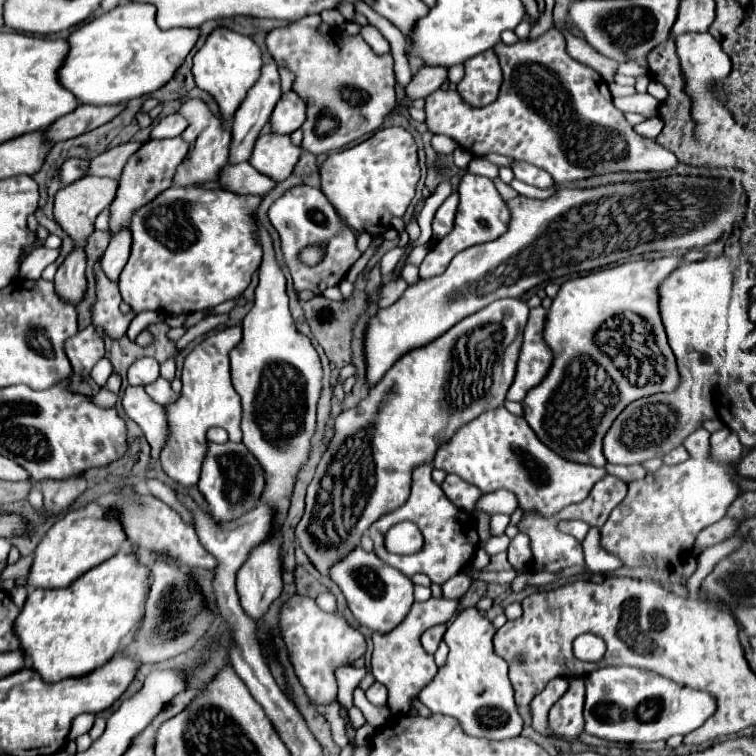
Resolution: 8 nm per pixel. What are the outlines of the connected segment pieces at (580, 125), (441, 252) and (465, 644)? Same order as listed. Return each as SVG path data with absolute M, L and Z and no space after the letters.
M551 28L537 40L519 40L513 46L499 42L495 46L497 60L503 70L503 84L499 98L485 106L473 108L461 100L457 90L437 90L425 98L425 124L431 134L445 134L453 138L461 148L469 150L475 156L489 152L503 154L511 160L525 160L547 170L555 184L569 180L579 180L605 172L619 170L671 170L677 166L673 152L659 146L655 140L639 136L633 126L625 120L623 112L613 106L611 92L605 80L589 66L579 64L565 52L565 38L559 30Z
M465 174L459 182L457 192L461 196L461 202L457 208L455 228L443 240L439 240L433 246L433 250L425 256L425 260L421 264L421 278L433 278L433 276L443 274L447 270L449 262L453 260L453 256L459 254L461 250L475 246L475 244L491 242L507 232L507 222L511 220L511 210L507 210L507 202L495 190L495 184L491 178L477 176L477 174Z
M467 608L459 612L455 622L445 632L445 644L449 646L447 664L437 672L437 676L419 692L419 700L433 712L445 714L459 720L461 728L469 736L505 740L521 734L523 718L517 712L513 700L513 688L507 678L507 662L499 658L493 650L495 626L477 612L477 608Z

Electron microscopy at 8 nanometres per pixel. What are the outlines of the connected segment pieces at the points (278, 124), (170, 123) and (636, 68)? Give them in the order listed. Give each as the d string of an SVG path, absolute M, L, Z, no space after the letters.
M291 90L283 94L271 114L271 128L275 134L291 134L305 122L305 102Z
M171 114L167 118L161 118L157 124L153 124L151 138L175 138L181 136L187 128L187 120L181 114Z
M625 62L620 64L617 69L618 74L625 74L625 76L633 76L633 78L639 78L639 76L645 76L647 74L647 68L635 64L635 62Z

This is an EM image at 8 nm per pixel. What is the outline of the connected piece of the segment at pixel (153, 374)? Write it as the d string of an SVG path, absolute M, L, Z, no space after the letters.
M139 358L131 364L127 378L129 378L129 384L147 386L155 378L159 378L159 362L155 358Z

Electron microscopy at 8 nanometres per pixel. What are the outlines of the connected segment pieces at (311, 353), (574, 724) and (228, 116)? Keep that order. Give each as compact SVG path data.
M255 216L255 224L257 224L257 244L263 250L263 260L259 266L259 284L255 288L255 304L243 320L243 340L231 350L229 356L231 356L233 388L241 396L241 404L243 404L243 420L241 420L243 444L255 454L255 458L265 470L267 486L263 490L261 502L267 502L269 506L277 510L275 524L279 526L283 524L289 510L289 498L293 492L297 470L301 468L301 464L307 460L307 454L309 454L309 442L315 430L315 406L321 392L321 362L309 338L297 332L295 322L291 318L291 312L287 306L287 294L285 294L285 276L275 260L273 238L259 224L257 216Z
M569 678L567 692L553 704L549 712L551 730L573 742L583 732L583 700L585 700L585 682L583 678Z
M217 28L205 42L205 46L195 54L193 58L193 76L201 90L209 92L213 100L219 106L219 114L223 124L229 128L235 110L241 106L243 98L247 96L249 88L259 80L261 74L261 50L259 46L249 38L235 34L225 28Z

